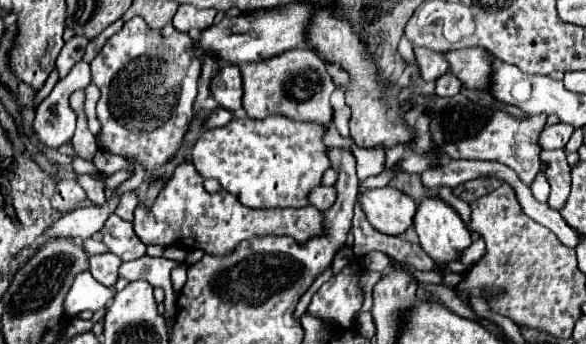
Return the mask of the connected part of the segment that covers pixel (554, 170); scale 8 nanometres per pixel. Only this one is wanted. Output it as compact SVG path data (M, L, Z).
M544 150L540 154L540 162L552 186L548 206L554 210L562 210L570 194L570 164L566 162L566 152L564 150Z

